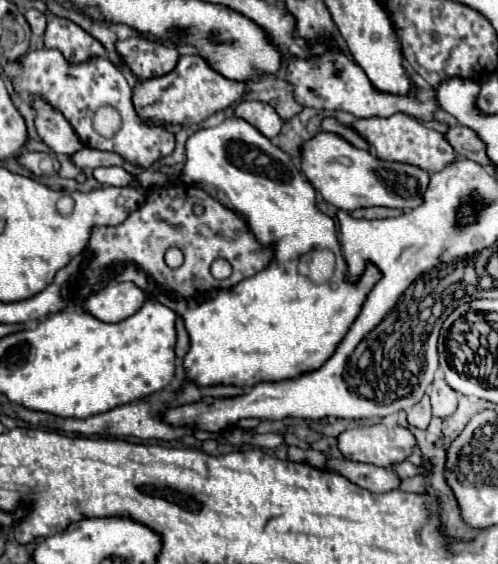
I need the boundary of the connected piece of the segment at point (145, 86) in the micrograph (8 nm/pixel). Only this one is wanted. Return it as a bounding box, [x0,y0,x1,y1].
[134,56,248,126]

